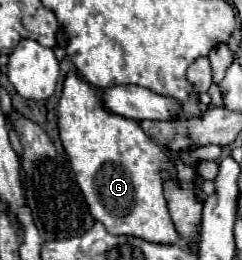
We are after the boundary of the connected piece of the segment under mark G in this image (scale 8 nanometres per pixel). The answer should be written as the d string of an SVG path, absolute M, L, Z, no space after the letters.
M68 74L64 80L60 102L58 102L58 128L60 128L64 150L76 174L76 182L84 194L84 200L94 220L102 222L106 230L116 236L118 234L136 236L156 244L180 242L180 236L168 212L168 204L164 198L164 182L162 182L162 174L174 170L174 162L170 160L168 150L164 150L162 146L156 146L144 134L144 130L140 128L136 120L120 118L118 114L104 110L104 104L100 102L100 94L88 82L84 82L78 74Z

